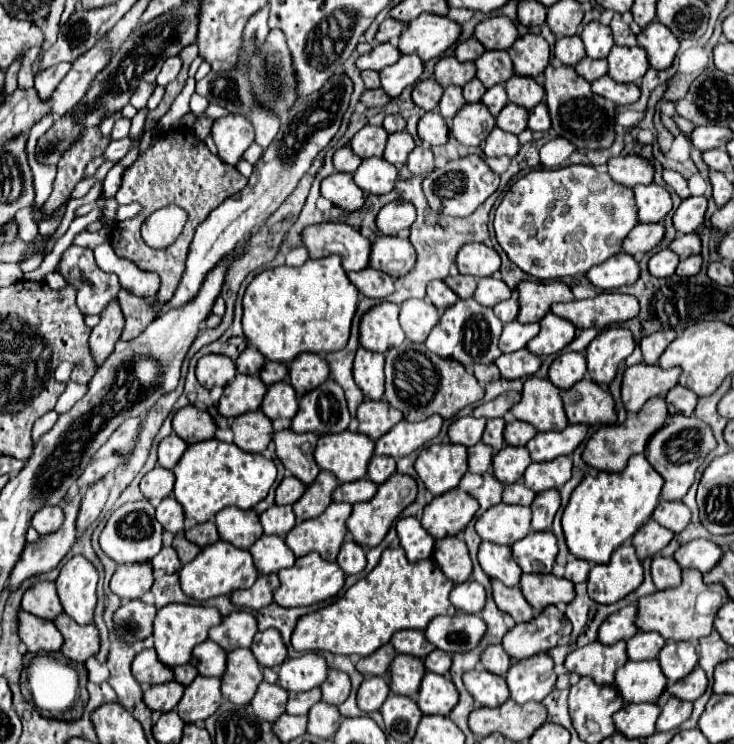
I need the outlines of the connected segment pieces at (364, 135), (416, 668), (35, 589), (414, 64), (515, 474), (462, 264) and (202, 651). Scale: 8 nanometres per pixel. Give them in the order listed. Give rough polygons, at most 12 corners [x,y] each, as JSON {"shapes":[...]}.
{"shapes":[[[364,126],[350,142],[360,158],[382,156],[388,132]],[[398,654],[388,668],[390,690],[414,698],[426,668]],[[54,582],[34,584],[22,610],[54,620],[64,610]],[[402,56],[380,72],[382,88],[398,98],[418,82],[424,62]],[[504,446],[494,456],[494,476],[518,482],[530,454],[522,446]],[[466,244],[456,256],[460,274],[492,276],[500,268],[496,250]],[[206,640],[194,648],[192,664],[200,674],[220,678],[226,650]]]}

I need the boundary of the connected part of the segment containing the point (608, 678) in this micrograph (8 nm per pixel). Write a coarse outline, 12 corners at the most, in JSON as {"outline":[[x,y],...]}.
{"outline":[[626,640],[592,642],[566,656],[564,666],[596,684],[614,684],[628,660]]}

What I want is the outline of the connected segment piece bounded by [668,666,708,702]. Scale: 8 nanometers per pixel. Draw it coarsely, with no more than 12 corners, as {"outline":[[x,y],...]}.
{"outline":[[696,666],[692,676],[668,686],[678,700],[694,702],[706,692],[706,674]]}

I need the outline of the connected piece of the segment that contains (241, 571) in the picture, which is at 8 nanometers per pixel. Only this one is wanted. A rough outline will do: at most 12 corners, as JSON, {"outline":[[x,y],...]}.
{"outline":[[224,540],[180,568],[182,590],[204,602],[250,588],[248,550]]}

